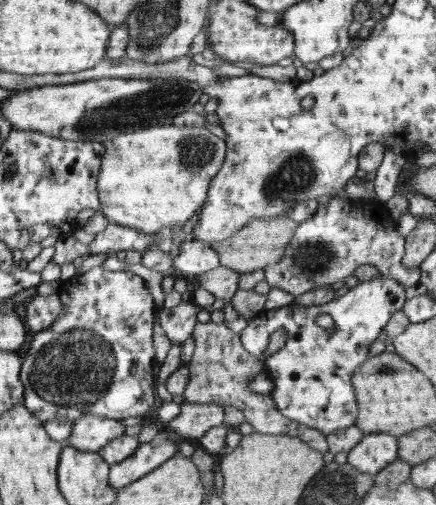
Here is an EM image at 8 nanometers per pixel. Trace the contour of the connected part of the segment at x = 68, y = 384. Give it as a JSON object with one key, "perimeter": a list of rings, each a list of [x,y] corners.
{"perimeter":[[[96,266],[62,282],[58,296],[63,302],[63,313],[49,329],[41,329],[28,336],[21,359],[19,378],[23,382],[24,406],[34,417],[45,424],[56,419],[74,423],[85,415],[119,421],[125,417],[153,415],[161,424],[168,424],[181,413],[180,404],[160,402],[156,395],[153,327],[157,306],[140,274],[124,270],[108,271],[103,266]]]}

